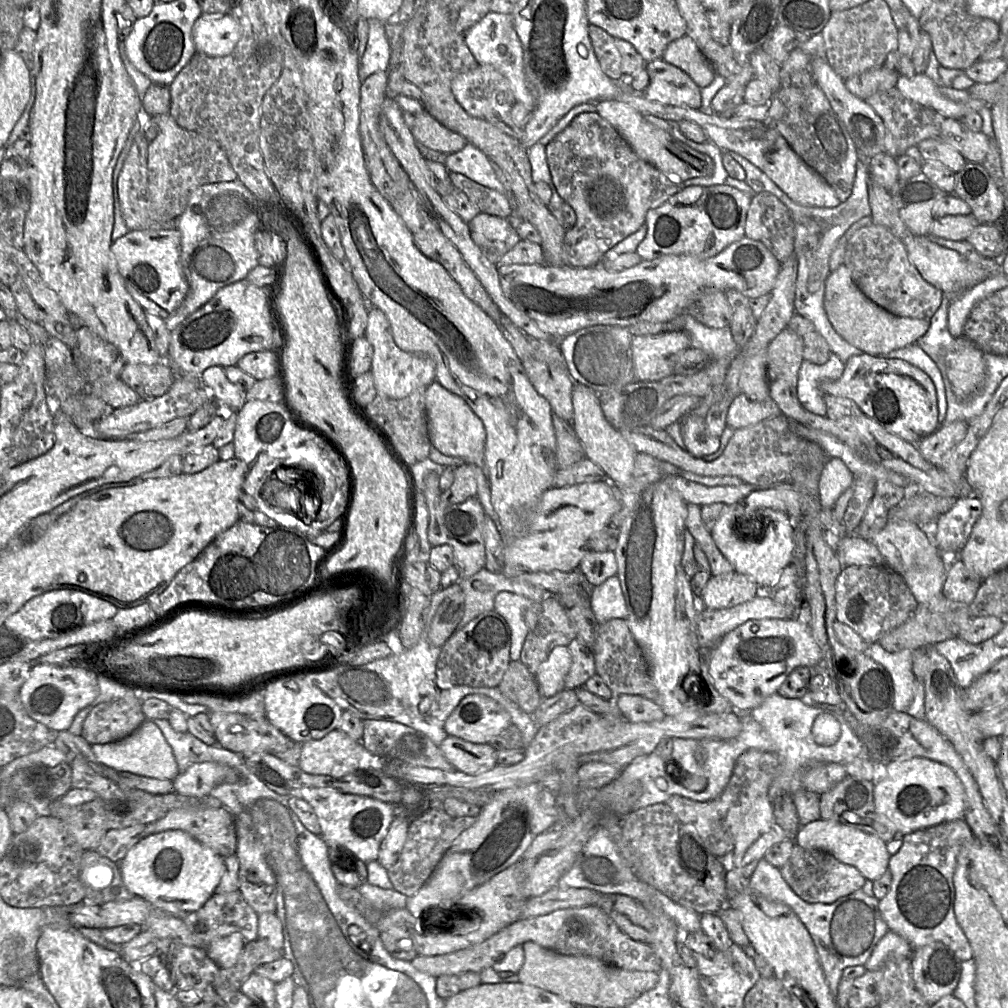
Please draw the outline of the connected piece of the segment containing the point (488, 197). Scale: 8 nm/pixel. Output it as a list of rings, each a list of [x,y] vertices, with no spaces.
[[[450,172],[449,177],[453,186],[463,191],[480,213],[501,218],[511,218],[514,215],[513,204],[506,194],[482,186],[457,172]]]

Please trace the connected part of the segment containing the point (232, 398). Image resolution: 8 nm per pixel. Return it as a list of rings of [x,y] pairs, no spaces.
[[[222,366],[207,368],[200,375],[200,380],[211,392],[219,407],[229,407],[239,411],[247,401],[246,391],[228,380]]]

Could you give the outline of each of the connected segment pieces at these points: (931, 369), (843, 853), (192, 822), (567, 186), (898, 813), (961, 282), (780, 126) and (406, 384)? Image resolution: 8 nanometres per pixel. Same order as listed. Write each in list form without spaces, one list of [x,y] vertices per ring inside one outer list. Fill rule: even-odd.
[[[917,342],[885,354],[873,356],[904,360],[925,372],[935,385],[938,402],[938,420],[940,424],[943,422],[948,411],[944,380],[937,364]]]
[[[821,818],[801,826],[795,836],[795,843],[803,848],[819,849],[832,854],[840,862],[855,867],[871,882],[888,870],[891,856],[886,849],[886,843],[875,834],[846,823]]]
[[[185,806],[168,811],[162,818],[146,825],[142,838],[166,830],[182,830],[221,856],[236,854],[237,834],[234,820],[226,808]]]
[[[596,111],[578,115],[547,146],[546,157],[557,192],[576,213],[576,223],[567,230],[563,242],[563,262],[572,267],[600,265],[619,242],[645,224],[647,212],[679,192],[682,182],[641,159],[619,132]]]
[[[921,757],[887,762],[874,784],[874,802],[876,812],[901,836],[964,818],[966,812],[965,790],[955,771],[943,763]]]
[[[910,234],[903,240],[903,243],[910,261],[923,279],[940,289],[943,293],[946,293],[947,296],[962,293],[1000,273],[1000,271],[995,271],[993,267],[967,261],[964,256],[955,250],[933,242],[928,235]]]
[[[815,81],[806,89],[784,86],[768,104],[763,122],[785,138],[803,161],[832,187],[841,203],[846,201],[853,189],[858,149],[821,88]]]
[[[377,307],[369,308],[365,337],[373,348],[370,372],[377,394],[388,398],[401,399],[415,389],[427,388],[436,380],[435,362],[428,356],[407,352],[399,348],[392,336],[387,316]]]

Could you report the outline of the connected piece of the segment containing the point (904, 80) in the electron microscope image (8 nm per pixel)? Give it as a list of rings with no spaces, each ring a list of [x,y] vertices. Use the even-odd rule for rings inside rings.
[[[916,73],[912,77],[900,75],[896,88],[912,101],[934,109],[947,118],[961,120],[969,110],[978,112],[987,107],[991,109],[991,105],[981,99],[971,97],[966,103],[948,99],[925,73]]]

